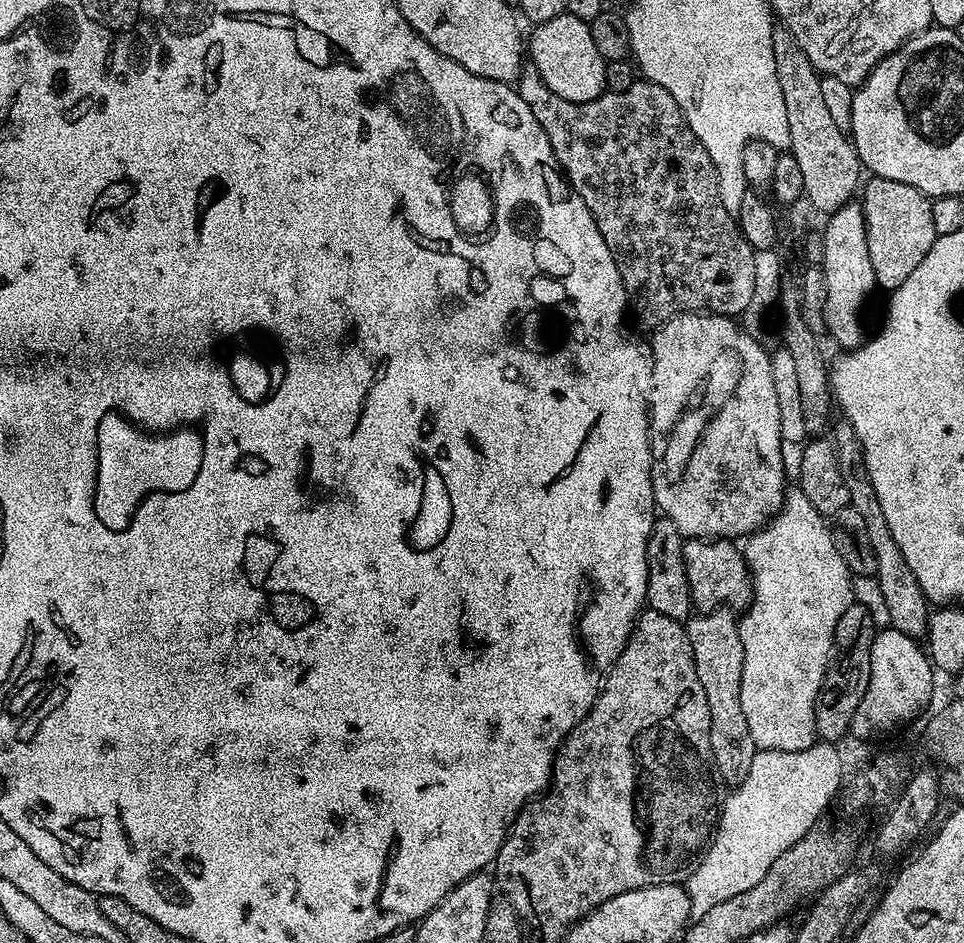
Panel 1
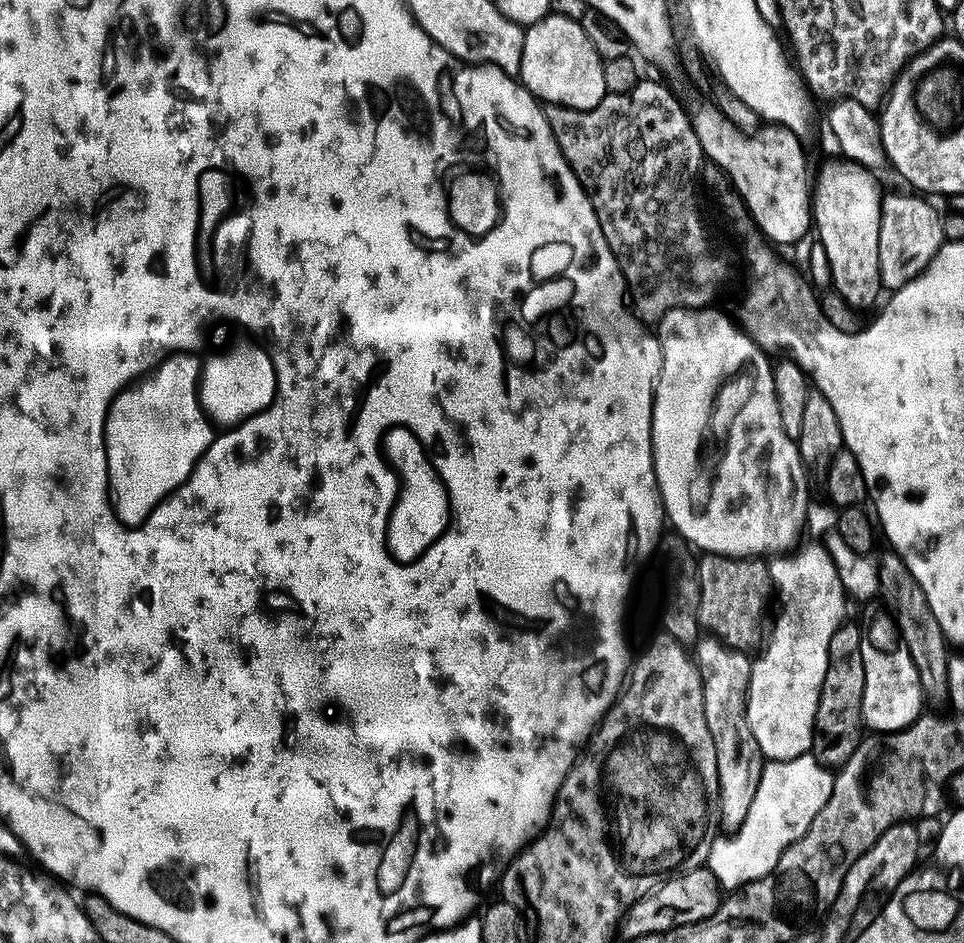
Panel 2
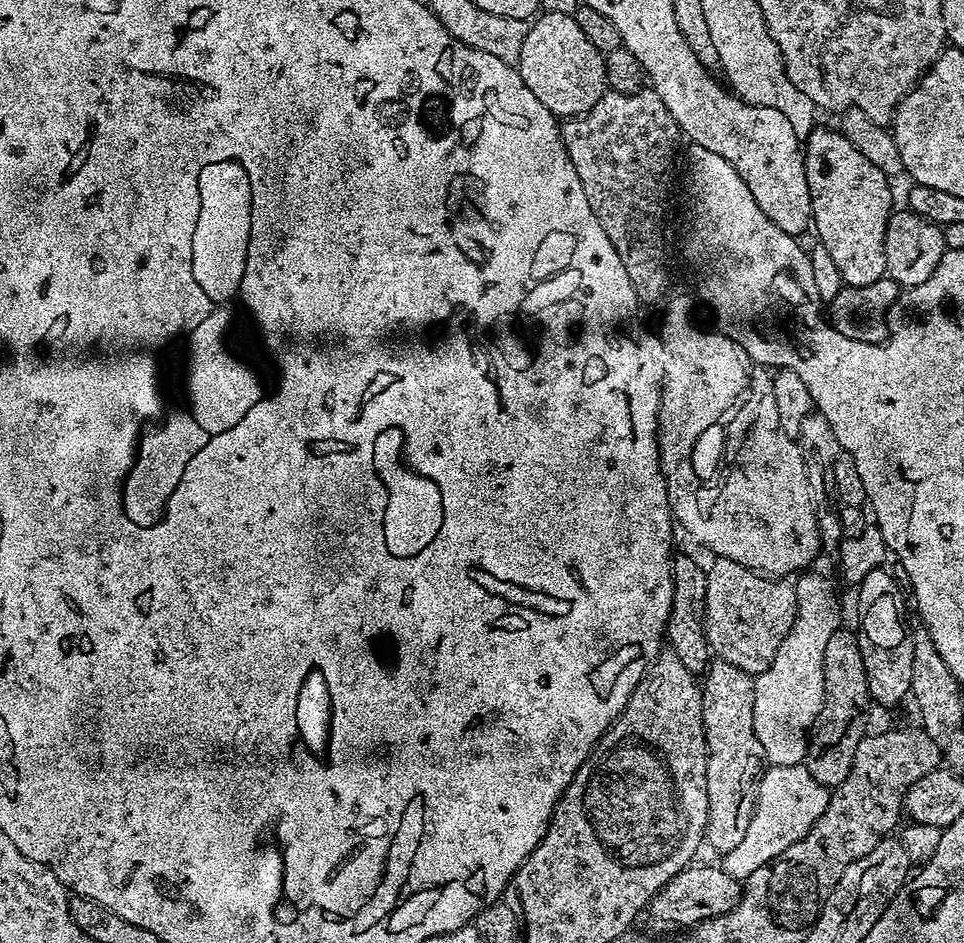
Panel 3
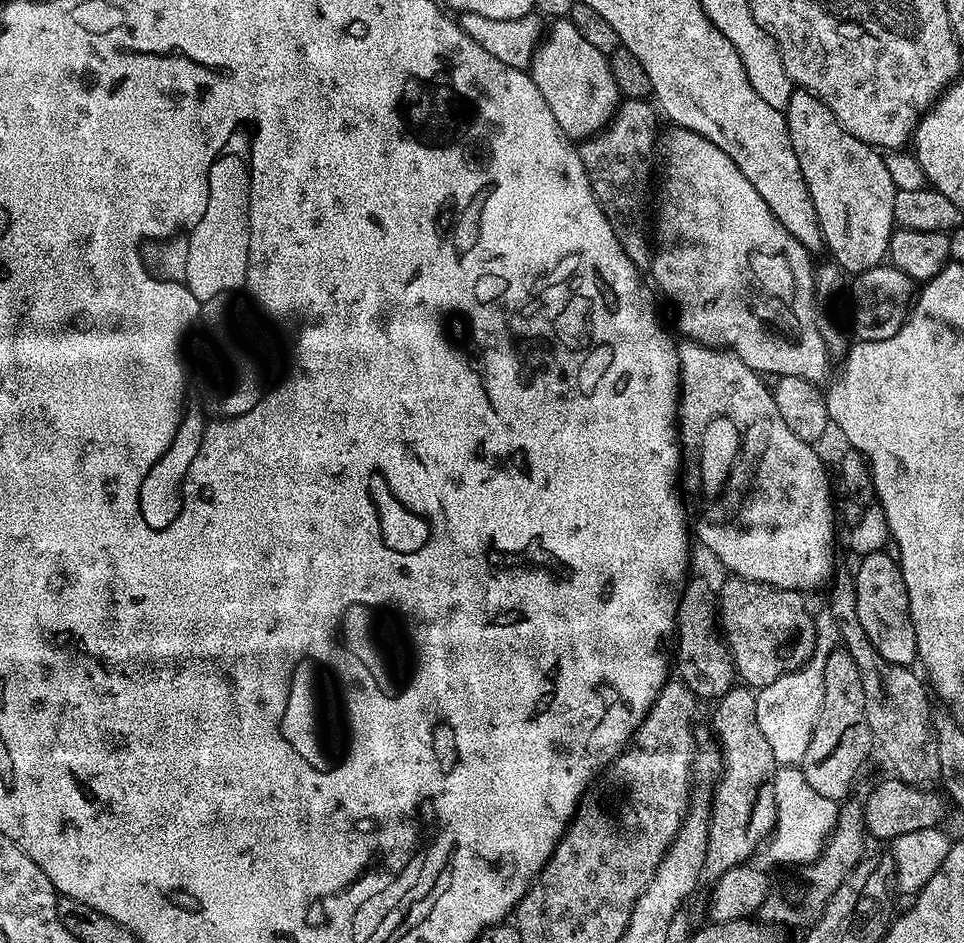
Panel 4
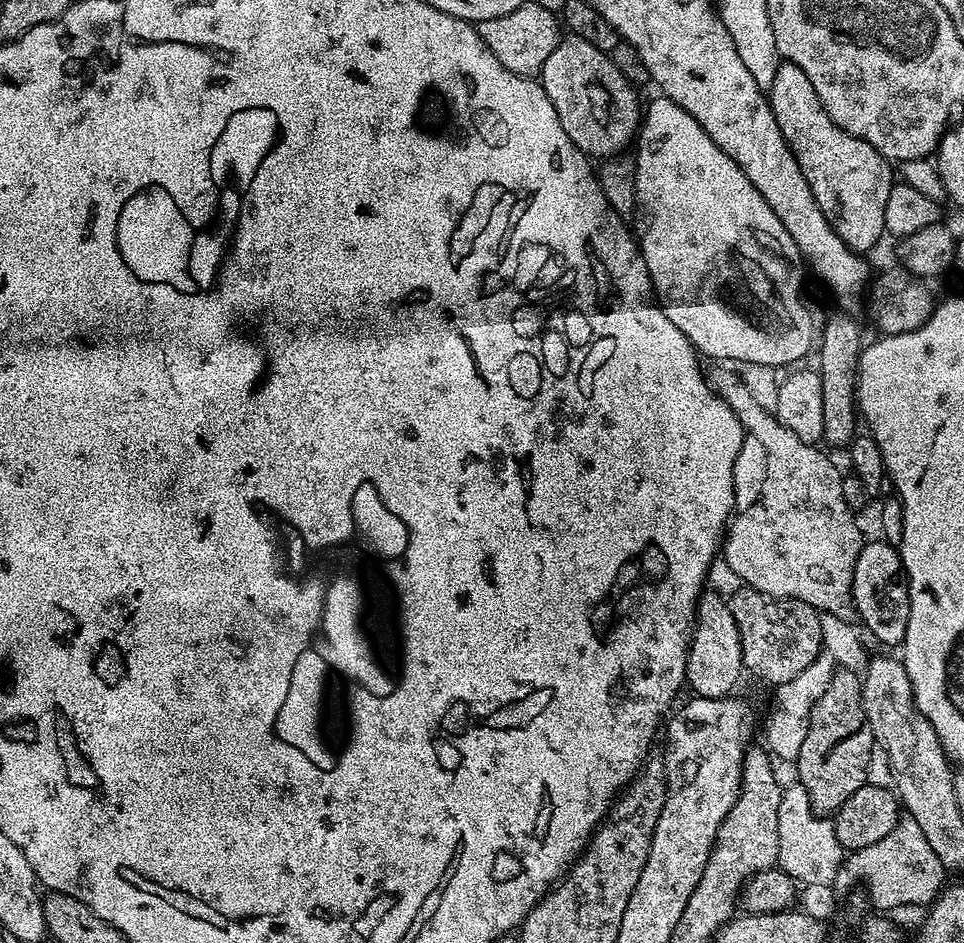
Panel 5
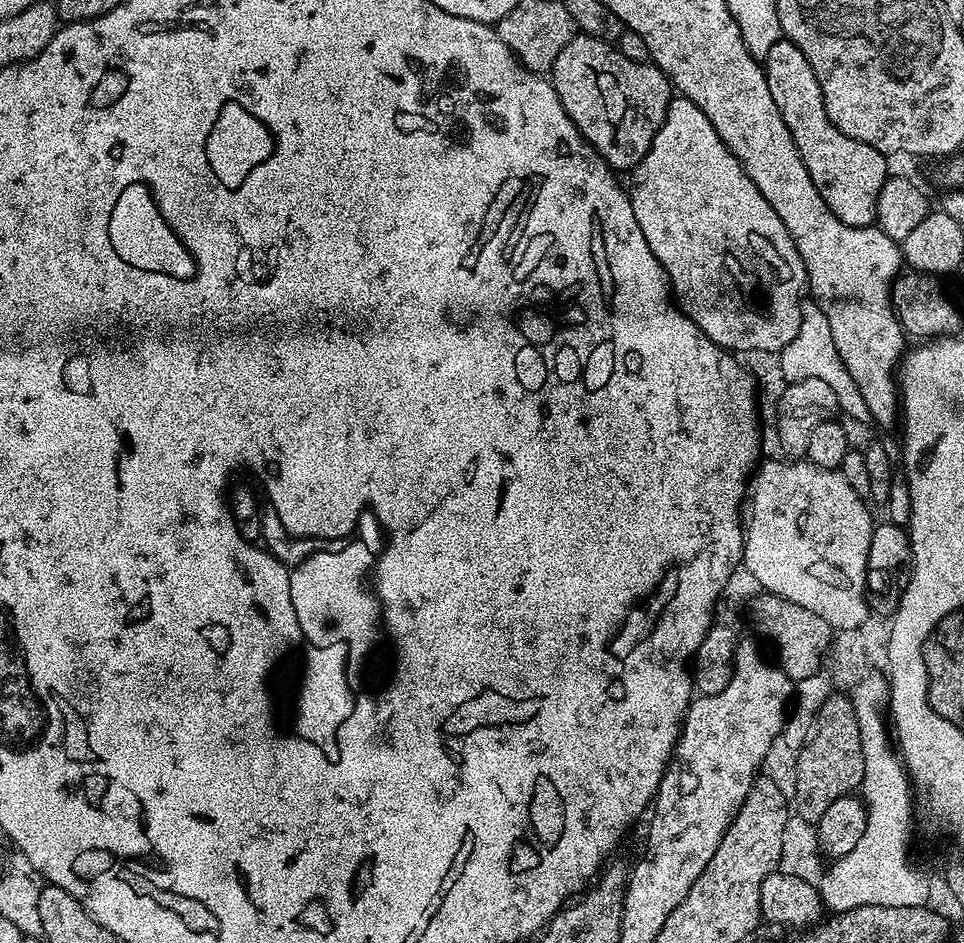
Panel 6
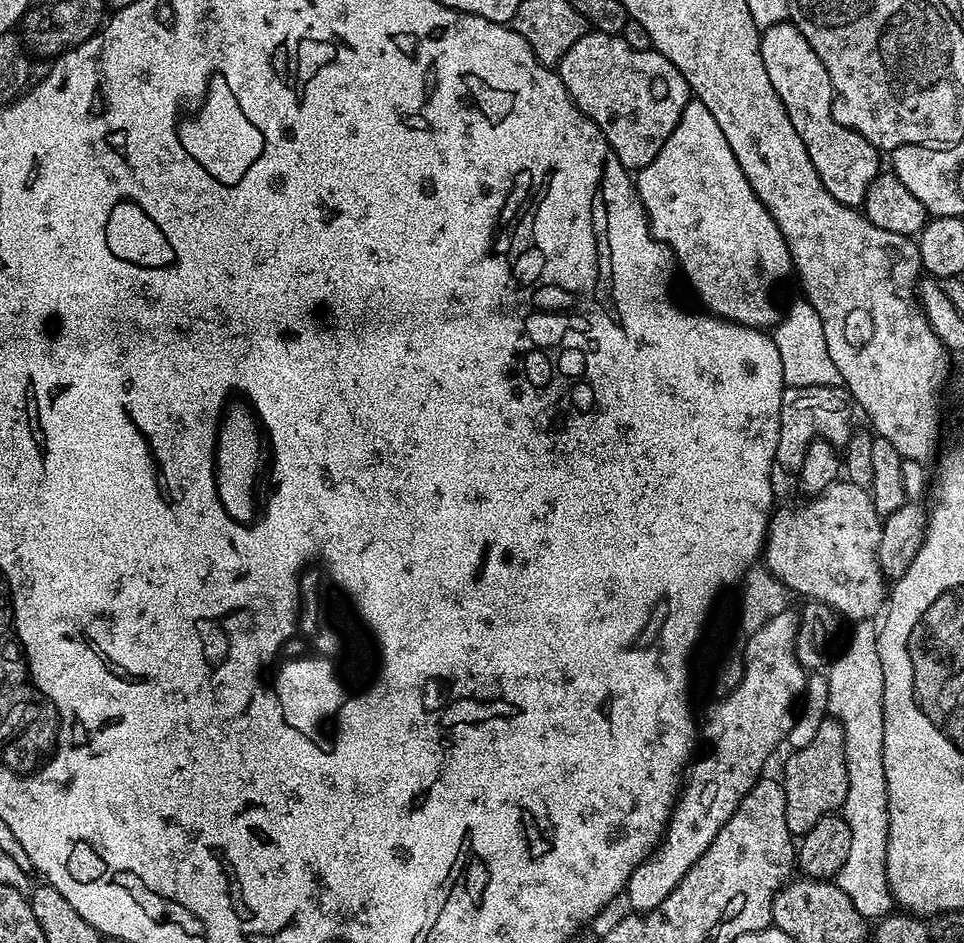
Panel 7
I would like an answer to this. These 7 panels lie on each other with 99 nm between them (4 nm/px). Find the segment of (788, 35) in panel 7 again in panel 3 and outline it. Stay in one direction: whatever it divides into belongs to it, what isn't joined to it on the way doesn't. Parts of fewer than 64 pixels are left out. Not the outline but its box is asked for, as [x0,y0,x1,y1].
[802,126,894,288]

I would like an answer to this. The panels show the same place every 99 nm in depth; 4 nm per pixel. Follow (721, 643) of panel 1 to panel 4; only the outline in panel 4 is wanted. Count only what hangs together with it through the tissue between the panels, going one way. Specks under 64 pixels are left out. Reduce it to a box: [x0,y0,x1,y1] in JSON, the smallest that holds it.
[704,686,778,878]

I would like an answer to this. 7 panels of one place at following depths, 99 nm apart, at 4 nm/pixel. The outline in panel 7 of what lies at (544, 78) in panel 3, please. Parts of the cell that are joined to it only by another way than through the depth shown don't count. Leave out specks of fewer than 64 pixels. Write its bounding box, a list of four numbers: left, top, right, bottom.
[558,30,690,170]

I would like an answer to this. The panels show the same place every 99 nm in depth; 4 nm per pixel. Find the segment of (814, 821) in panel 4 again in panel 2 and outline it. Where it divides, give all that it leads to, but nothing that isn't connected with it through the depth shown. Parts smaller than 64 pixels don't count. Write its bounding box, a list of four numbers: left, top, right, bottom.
[706,754,833,890]

